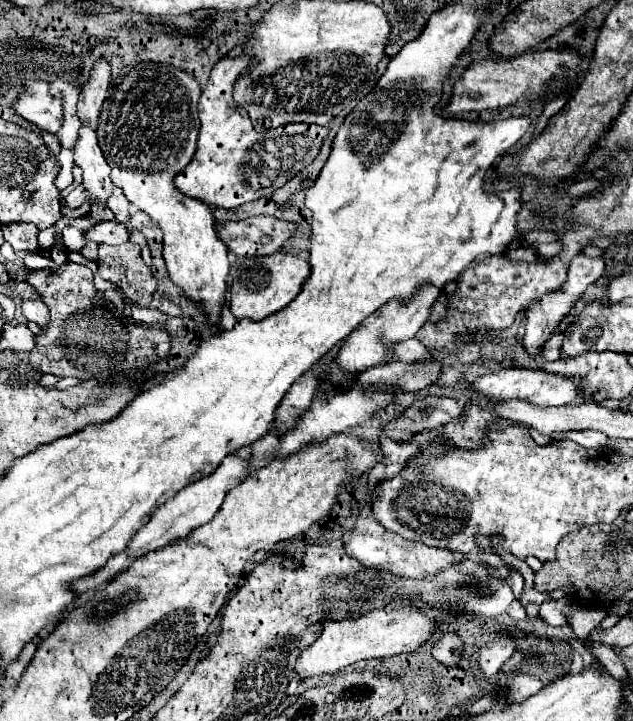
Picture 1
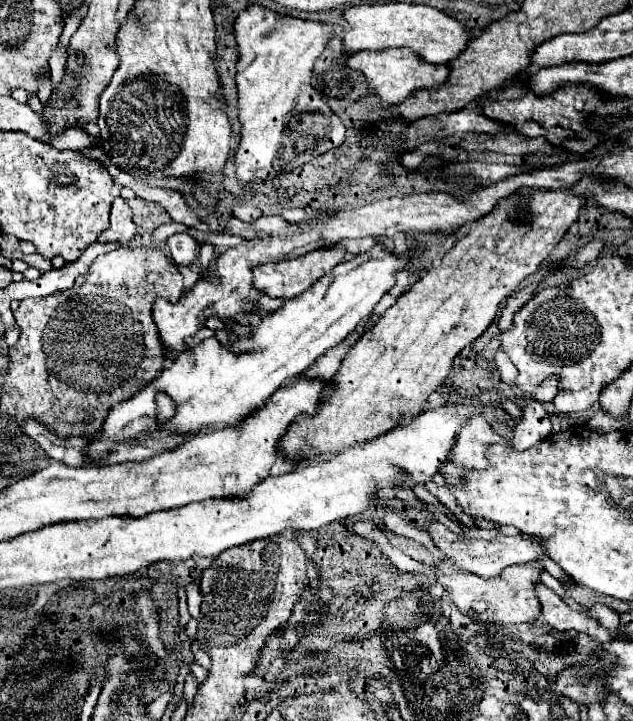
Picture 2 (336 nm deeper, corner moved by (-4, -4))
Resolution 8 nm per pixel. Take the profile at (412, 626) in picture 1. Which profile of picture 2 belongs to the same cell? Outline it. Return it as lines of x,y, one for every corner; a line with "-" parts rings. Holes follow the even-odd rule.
533,561
525,565
511,565
507,567
501,577
493,579
483,579
473,573
461,573
457,567
449,562
442,562
438,569
441,570
441,576
438,581
443,585
445,590
451,595
451,601
459,607
461,613
471,611
473,601
487,601
489,609
485,613
475,615
475,621
497,621
497,623
531,623
541,617
541,603
535,593
535,585
541,583
541,573
545,571
543,561

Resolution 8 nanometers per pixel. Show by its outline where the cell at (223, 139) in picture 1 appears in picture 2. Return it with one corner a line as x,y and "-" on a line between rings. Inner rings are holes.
261,5
247,7
235,19
235,37
239,43
237,91
239,91
239,121
241,145
237,151
237,177
241,183
273,179
285,169
309,163
313,157
339,147
345,141
345,125
323,101
313,87
313,65
323,53
327,41
337,35
337,25
321,21
305,21
291,15
269,11

